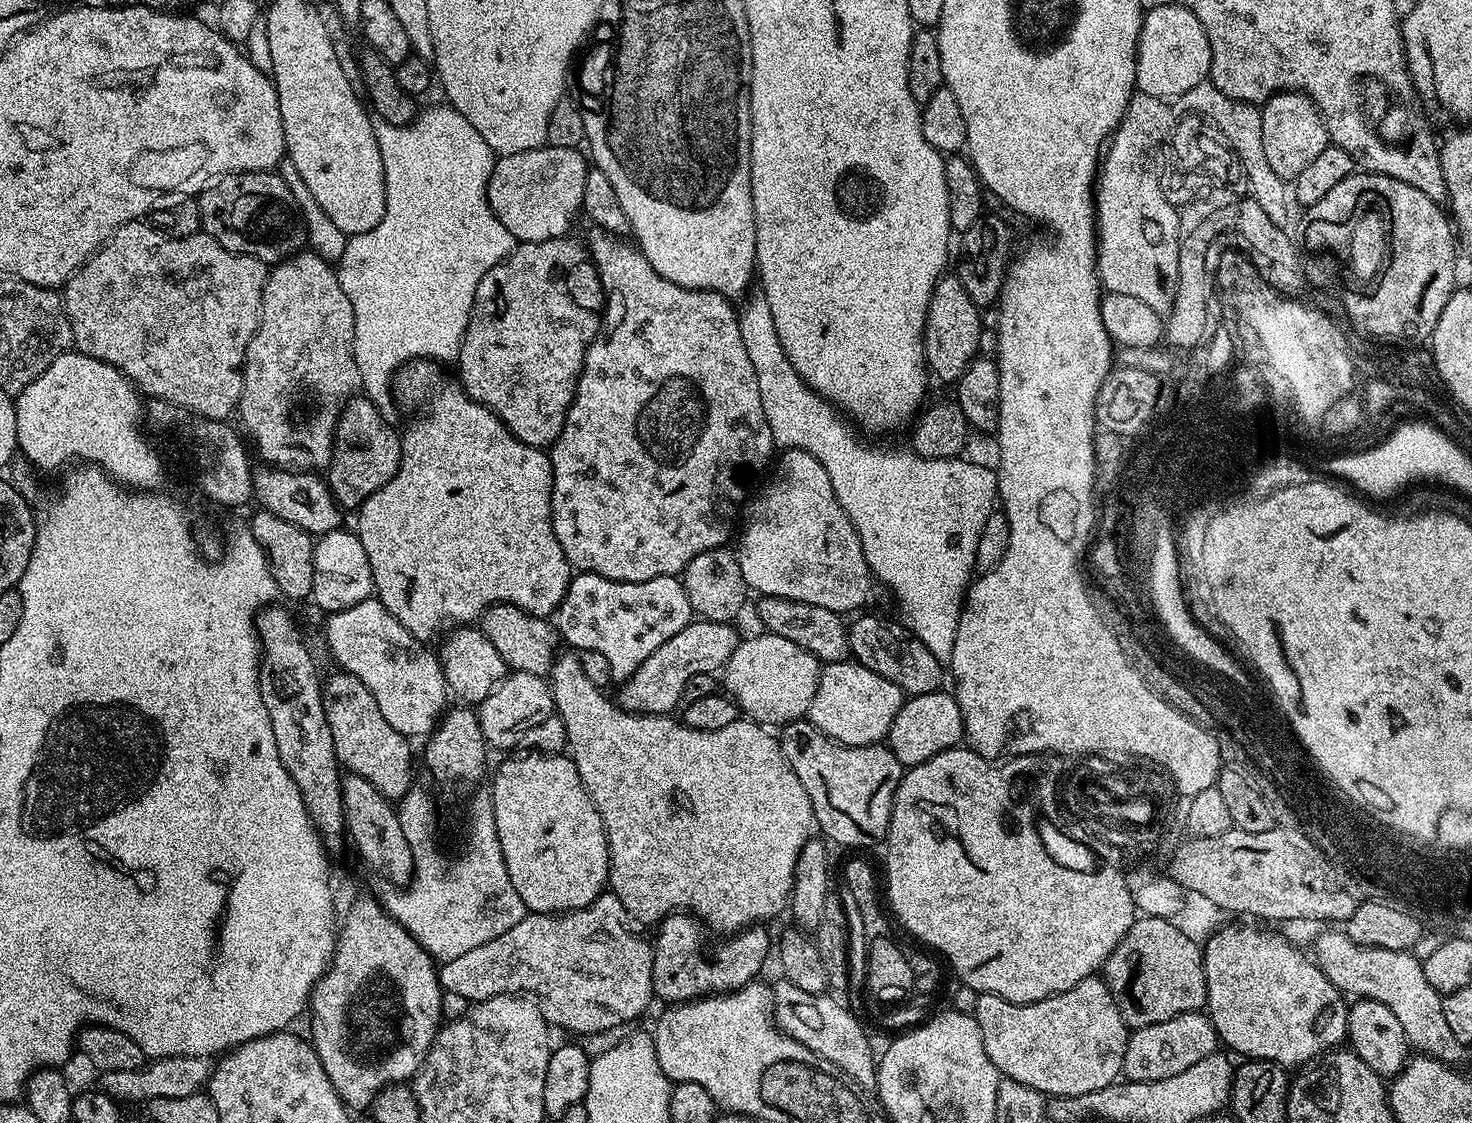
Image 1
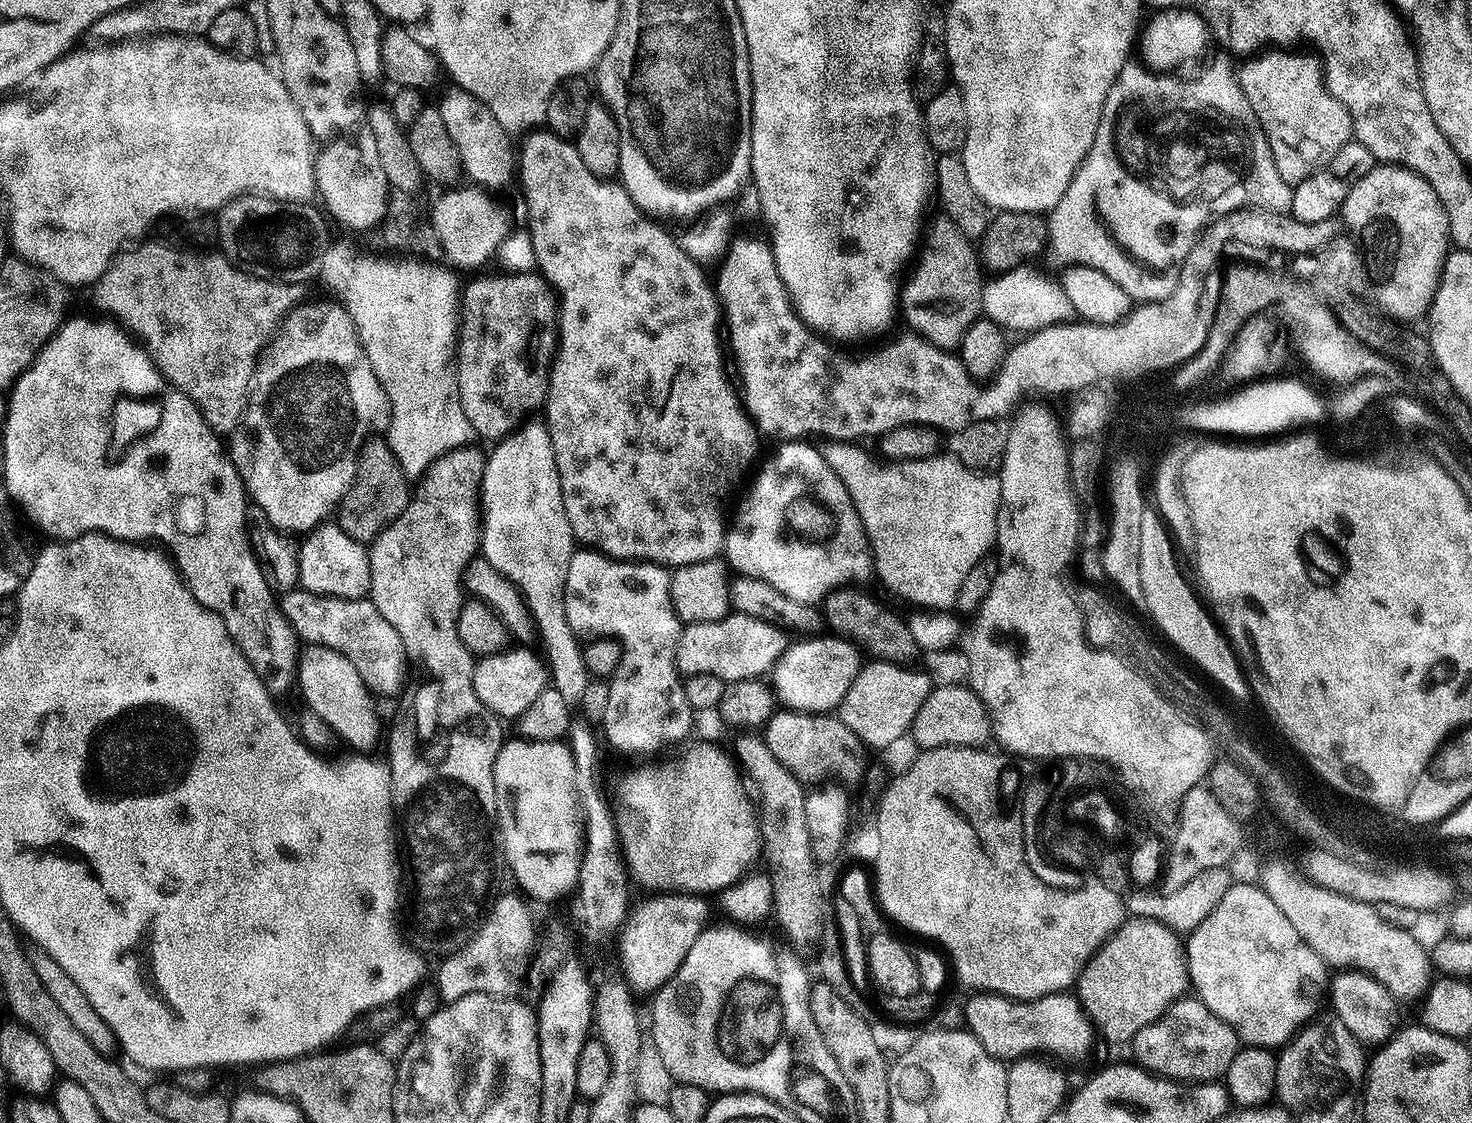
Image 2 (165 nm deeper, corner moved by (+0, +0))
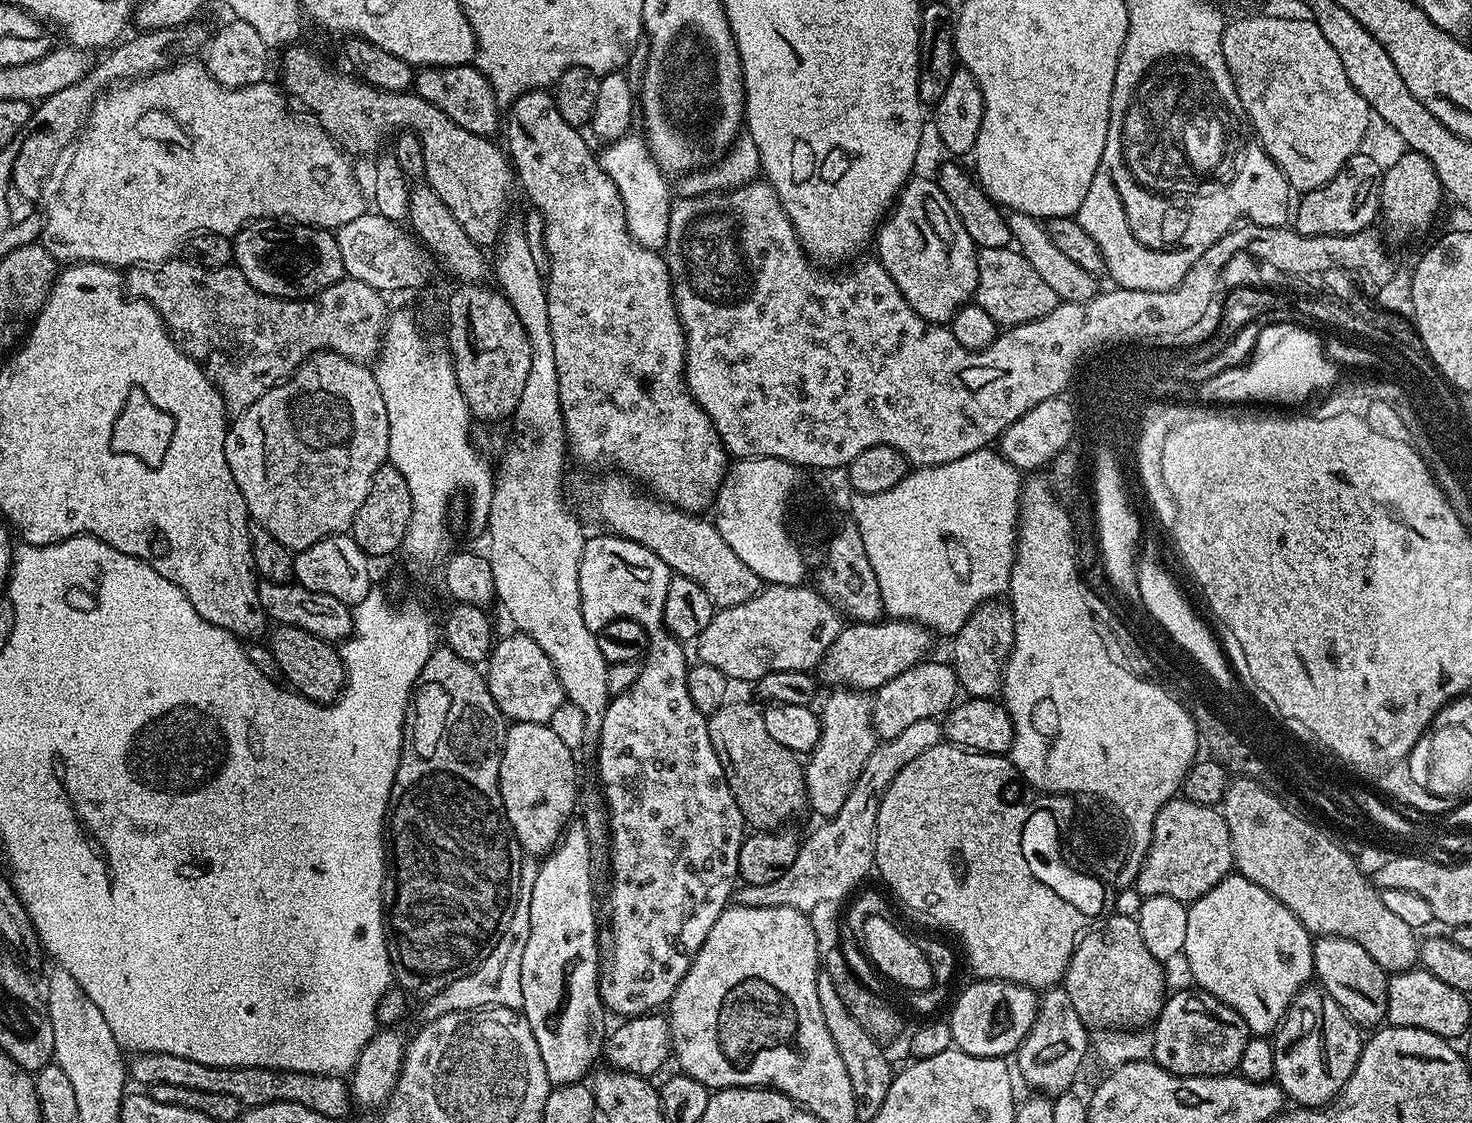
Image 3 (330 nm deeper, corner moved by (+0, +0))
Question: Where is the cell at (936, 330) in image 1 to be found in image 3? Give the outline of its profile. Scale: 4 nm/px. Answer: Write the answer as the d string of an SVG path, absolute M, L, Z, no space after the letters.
M919 176L905 184L884 217L874 237L875 255L886 274L894 278L902 298L923 320L947 325L973 299L979 282L978 249L939 183Z

